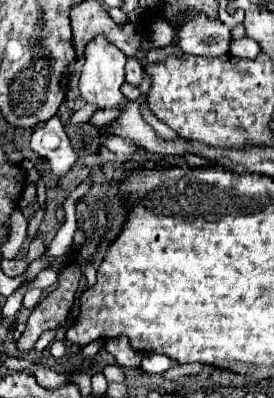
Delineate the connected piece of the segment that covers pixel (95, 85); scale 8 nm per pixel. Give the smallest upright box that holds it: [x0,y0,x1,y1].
[79,35,127,109]

